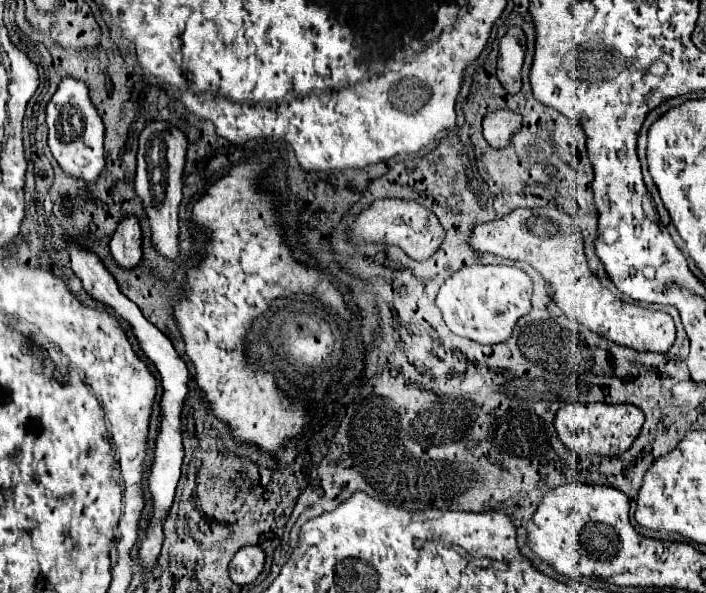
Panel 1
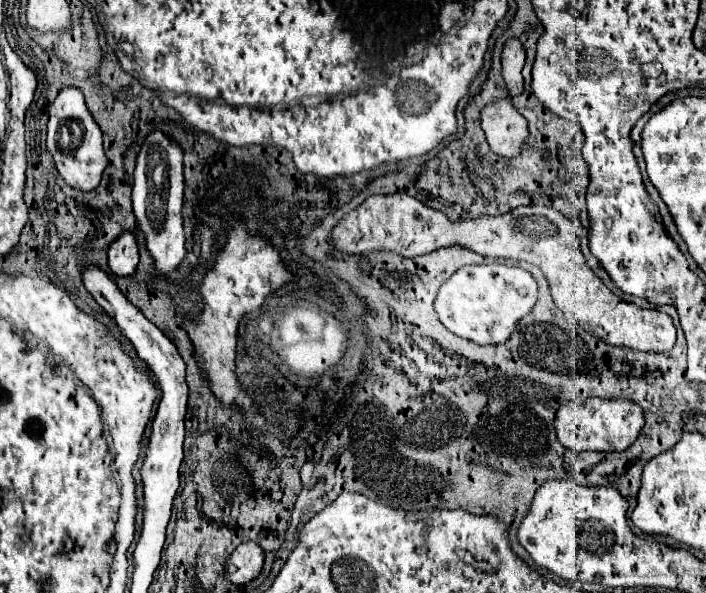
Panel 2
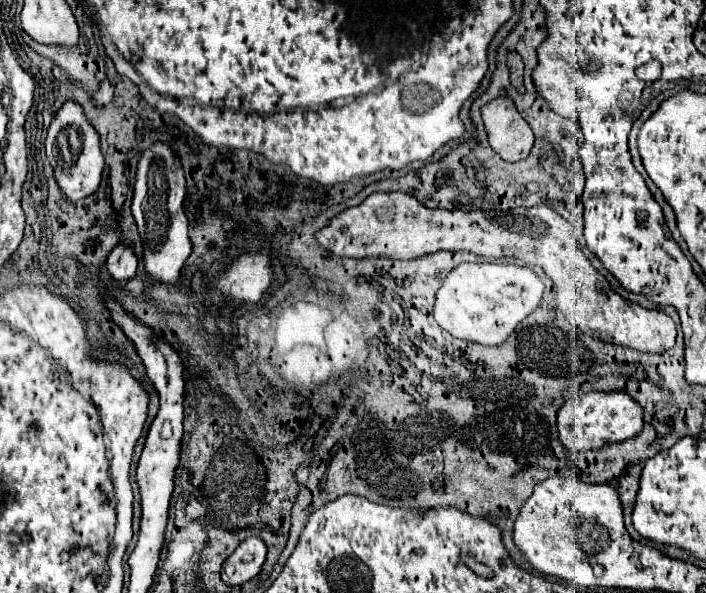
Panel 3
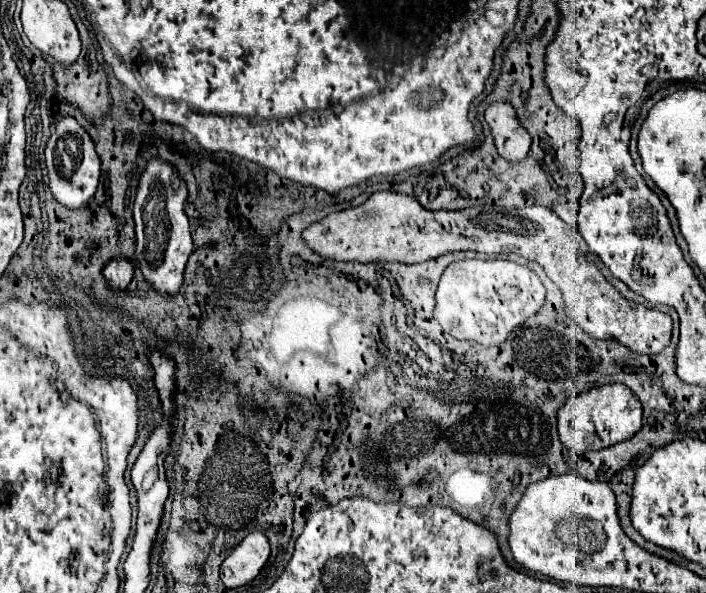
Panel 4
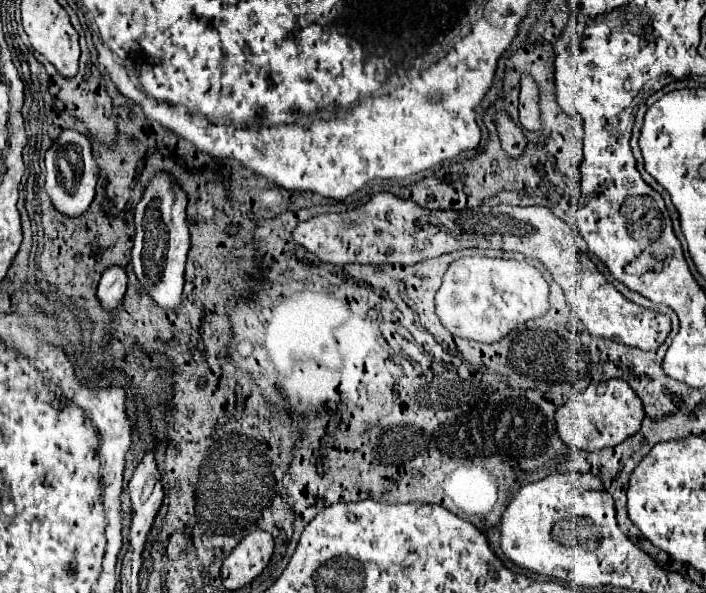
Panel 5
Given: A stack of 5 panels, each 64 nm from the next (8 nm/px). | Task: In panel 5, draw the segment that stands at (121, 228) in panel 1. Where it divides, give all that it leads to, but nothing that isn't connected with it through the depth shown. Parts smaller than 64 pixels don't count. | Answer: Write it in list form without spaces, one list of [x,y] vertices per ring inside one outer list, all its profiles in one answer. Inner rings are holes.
[[[112,266],[102,274],[96,296],[98,296],[98,300],[100,300],[100,304],[102,304],[102,308],[106,312],[114,314],[122,306],[126,284],[128,284],[126,272],[122,268],[118,268],[118,266]]]

